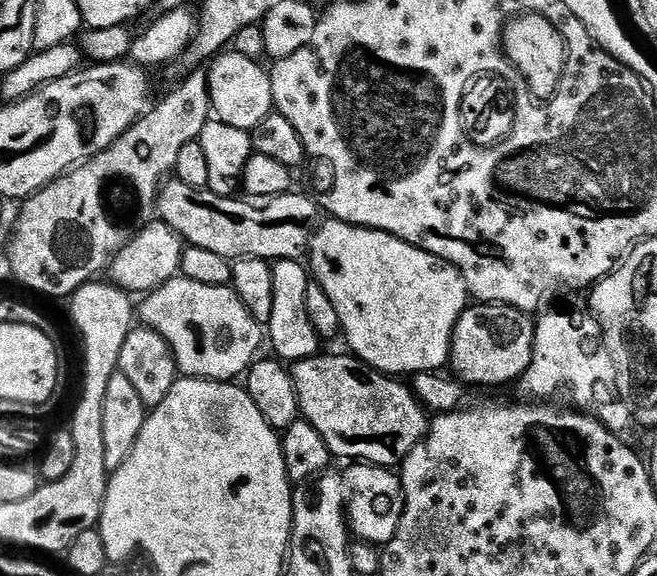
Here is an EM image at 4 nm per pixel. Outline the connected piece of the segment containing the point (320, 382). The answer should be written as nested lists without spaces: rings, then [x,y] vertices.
[[[317,354],[308,356],[305,361],[308,380],[312,382],[312,421],[309,425],[318,432],[333,457],[345,456],[352,460],[348,462],[370,458],[370,466],[392,470],[428,435],[429,413],[409,385],[407,388],[391,375],[362,366],[348,354]]]

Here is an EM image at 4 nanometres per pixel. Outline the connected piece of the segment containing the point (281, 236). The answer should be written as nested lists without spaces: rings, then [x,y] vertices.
[[[184,185],[182,188],[176,188],[176,192],[161,191],[158,196],[164,201],[164,208],[168,208],[168,220],[172,220],[172,230],[185,245],[208,250],[210,254],[218,254],[229,262],[238,260],[299,261],[310,248],[310,241],[314,235],[314,225],[317,223],[318,204],[315,199],[309,198],[307,200],[304,196],[285,194],[271,197],[267,201],[268,208],[254,208],[247,204],[247,202],[250,203],[247,199],[244,201],[213,195],[207,197],[208,204],[195,204],[192,201],[192,195],[194,195],[193,189]]]

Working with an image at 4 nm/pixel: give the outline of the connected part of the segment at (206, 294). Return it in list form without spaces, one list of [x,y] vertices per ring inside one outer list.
[[[175,278],[157,288],[147,299],[149,300],[144,304],[143,323],[158,334],[162,334],[162,338],[174,354],[177,369],[185,377],[232,382],[237,379],[235,376],[243,377],[257,359],[260,328],[262,332],[261,321],[260,324],[256,321],[259,319],[240,301],[240,297],[231,287]]]

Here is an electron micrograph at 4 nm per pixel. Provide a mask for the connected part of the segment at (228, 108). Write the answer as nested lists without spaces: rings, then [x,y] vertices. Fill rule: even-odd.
[[[225,51],[223,54],[217,55],[211,61],[212,69],[207,69],[208,77],[208,99],[210,101],[211,111],[214,113],[215,119],[226,126],[236,127],[242,132],[251,133],[259,129],[266,117],[273,115],[274,105],[272,103],[272,81],[266,78],[266,72],[256,65],[257,61],[253,57],[245,54],[243,51],[230,52]]]

